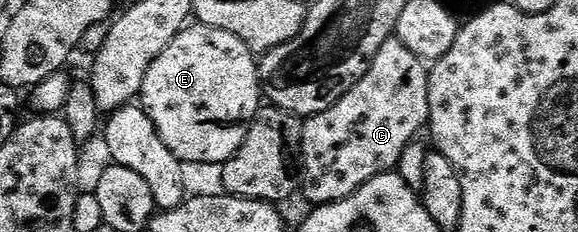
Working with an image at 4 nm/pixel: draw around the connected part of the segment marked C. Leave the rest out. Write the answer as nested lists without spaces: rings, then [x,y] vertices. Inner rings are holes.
[[[390,39],[384,43],[382,50],[378,50],[378,54],[373,58],[372,64],[366,70],[364,77],[340,101],[334,106],[330,106],[330,110],[322,110],[316,116],[307,117],[303,121],[302,127],[299,129],[302,196],[304,192],[305,198],[310,202],[309,205],[319,206],[345,200],[350,194],[357,192],[366,182],[370,182],[370,178],[374,178],[383,172],[393,171],[397,167],[399,160],[402,158],[403,151],[406,150],[408,144],[420,136],[420,131],[422,133],[425,131],[428,123],[428,74],[429,69],[426,67],[425,61],[419,60],[413,52],[406,50],[406,46],[400,40]]]

